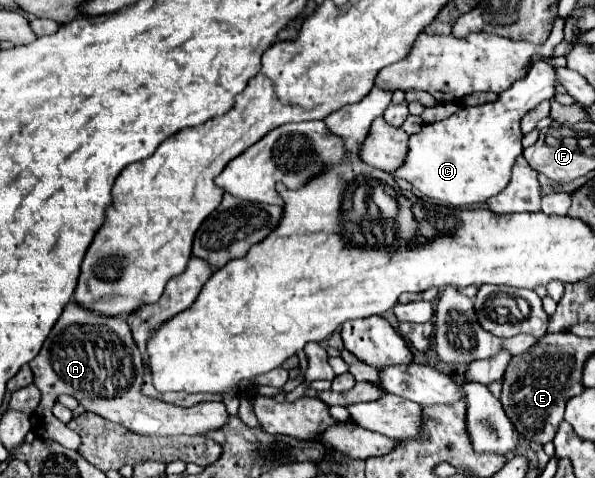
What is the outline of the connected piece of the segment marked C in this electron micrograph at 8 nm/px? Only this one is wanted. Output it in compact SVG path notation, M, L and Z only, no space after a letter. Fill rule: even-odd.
M535 61L527 77L511 85L507 93L501 93L499 101L479 107L461 107L451 117L429 123L421 133L411 135L407 161L393 177L407 179L413 185L413 192L426 202L458 209L485 203L509 183L511 167L517 155L523 153L523 133L519 127L523 115L541 101L551 99L555 85L555 69L545 61Z

